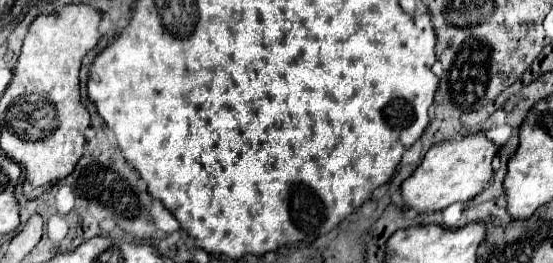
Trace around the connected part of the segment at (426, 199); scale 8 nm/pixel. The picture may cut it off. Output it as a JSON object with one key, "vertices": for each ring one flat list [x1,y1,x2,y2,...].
{"vertices":[[467,135,443,141,433,145,421,165,401,183,401,199,405,209,413,209,417,213,427,211,443,211,451,203,467,203,475,195,481,193,483,185,491,179,491,159,497,155,497,145,479,135]]}

